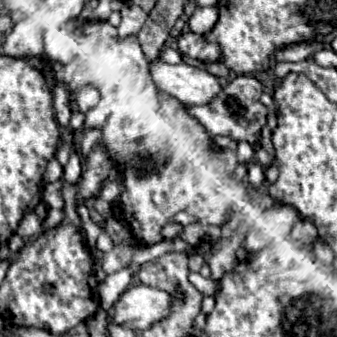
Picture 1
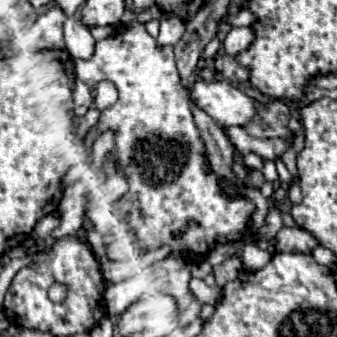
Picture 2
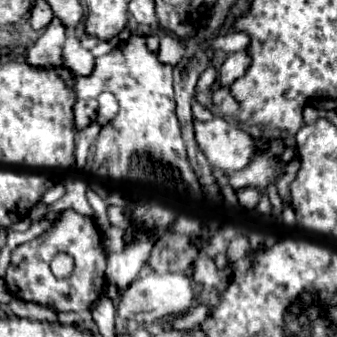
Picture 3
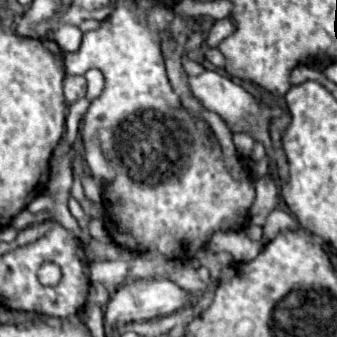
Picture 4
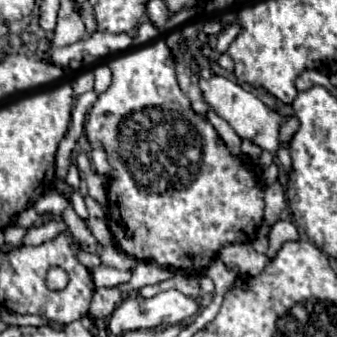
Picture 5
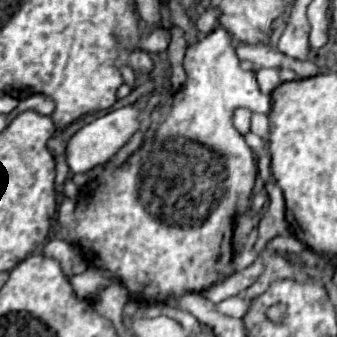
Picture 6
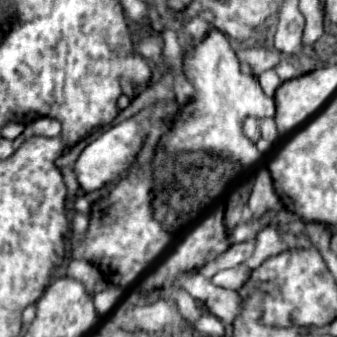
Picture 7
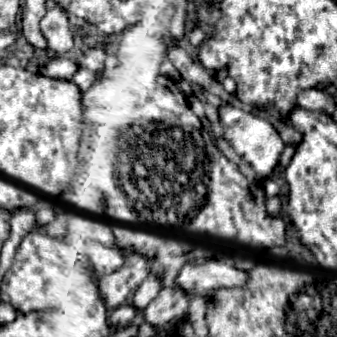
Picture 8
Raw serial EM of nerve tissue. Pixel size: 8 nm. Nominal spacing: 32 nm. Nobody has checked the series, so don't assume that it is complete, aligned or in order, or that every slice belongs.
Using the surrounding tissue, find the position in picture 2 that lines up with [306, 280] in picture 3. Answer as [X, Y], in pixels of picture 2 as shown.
[297, 297]

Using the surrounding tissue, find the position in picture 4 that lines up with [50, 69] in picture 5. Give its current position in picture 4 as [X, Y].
[27, 41]

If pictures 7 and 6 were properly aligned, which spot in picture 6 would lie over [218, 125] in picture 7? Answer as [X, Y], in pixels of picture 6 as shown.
[204, 111]

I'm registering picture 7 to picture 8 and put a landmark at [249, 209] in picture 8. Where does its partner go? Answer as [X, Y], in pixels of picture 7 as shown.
[106, 222]

